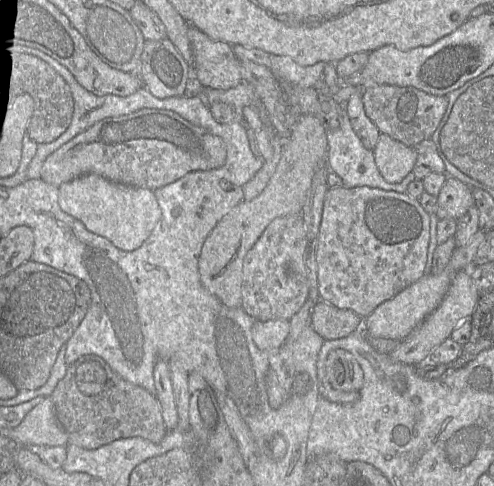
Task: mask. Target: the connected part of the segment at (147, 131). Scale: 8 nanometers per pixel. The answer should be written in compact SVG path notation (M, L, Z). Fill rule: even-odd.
M144 108L130 114L103 119L72 138L47 157L40 178L59 188L60 185L83 175L97 174L117 184L156 190L189 172L219 168L225 163L226 156L226 146L220 137L191 124L175 112Z

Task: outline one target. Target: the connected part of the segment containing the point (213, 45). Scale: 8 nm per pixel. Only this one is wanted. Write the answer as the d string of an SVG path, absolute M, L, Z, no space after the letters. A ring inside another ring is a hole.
M193 25L188 28L188 38L194 56L193 65L191 66L192 74L196 76L204 87L227 90L243 81L240 61L234 54L230 44L211 39Z

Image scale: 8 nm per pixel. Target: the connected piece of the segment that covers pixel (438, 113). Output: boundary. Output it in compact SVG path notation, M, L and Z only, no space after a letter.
M382 84L366 85L361 89L365 113L380 133L412 147L431 139L449 102L447 95L432 95L411 86Z

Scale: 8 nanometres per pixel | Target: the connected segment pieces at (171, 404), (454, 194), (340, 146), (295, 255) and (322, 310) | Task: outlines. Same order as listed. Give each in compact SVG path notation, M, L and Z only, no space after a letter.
M158 359L153 370L155 395L160 403L163 420L168 431L178 428L178 411L171 381L169 362Z
M448 176L437 196L436 216L441 219L459 219L474 205L472 188Z
M345 105L343 106L342 114L340 115L339 128L327 131L327 142L328 150L326 165L330 171L334 172L342 179L342 187L354 188L368 186L371 188L380 188L386 191L405 193L409 183L416 179L412 171L398 183L389 183L382 177L376 166L373 151L364 147L360 138L353 130L349 116L345 111Z
M300 214L275 218L248 251L242 271L242 308L256 320L290 320L308 298L307 234Z
M324 301L314 306L310 323L324 340L334 340L350 335L363 326L363 318L352 310L340 309Z

